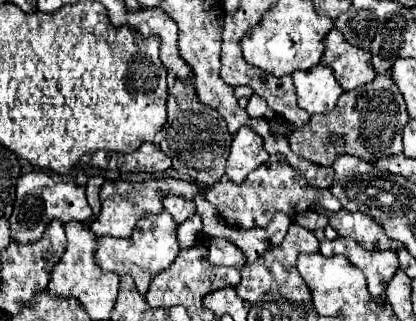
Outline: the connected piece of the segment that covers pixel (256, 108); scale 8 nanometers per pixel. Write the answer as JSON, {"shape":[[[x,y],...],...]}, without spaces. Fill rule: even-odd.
{"shape":[[[253,94],[253,96],[249,98],[245,110],[247,110],[247,114],[252,118],[265,117],[265,114],[267,114],[267,102],[265,102],[261,96]]]}

